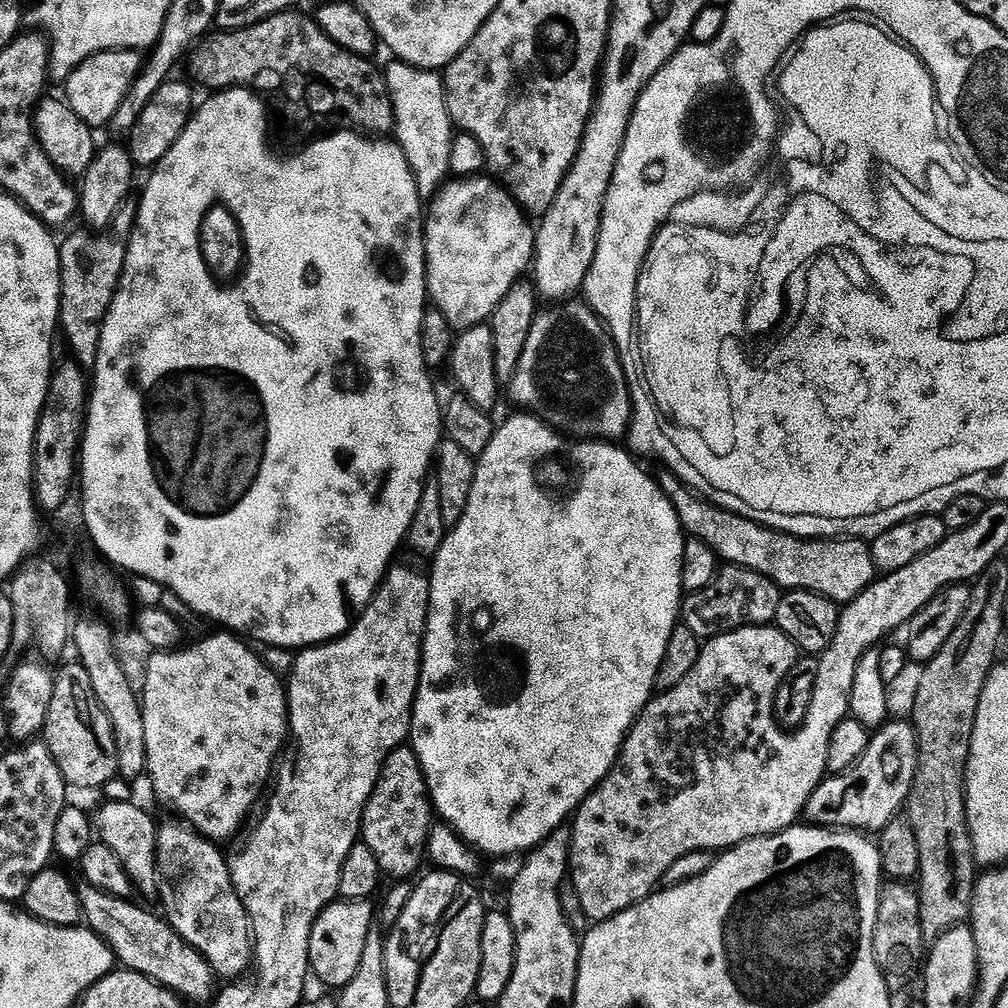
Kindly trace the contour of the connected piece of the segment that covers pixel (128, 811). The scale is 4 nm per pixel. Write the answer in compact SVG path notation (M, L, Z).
M123 799L112 800L94 812L94 828L99 839L117 855L118 861L125 868L126 874L132 880L135 891L145 892L152 896L161 891L160 862L156 852L157 821L152 821L153 813L138 809L137 806Z

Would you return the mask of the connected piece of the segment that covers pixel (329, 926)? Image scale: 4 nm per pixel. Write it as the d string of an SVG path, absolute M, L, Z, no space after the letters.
M334 902L316 920L310 938L310 972L324 984L343 990L362 965L367 936L374 927L374 908L368 902Z

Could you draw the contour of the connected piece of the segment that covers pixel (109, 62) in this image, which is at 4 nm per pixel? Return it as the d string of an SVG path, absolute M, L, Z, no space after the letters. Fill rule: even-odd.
M139 51L100 52L89 57L71 73L66 89L66 103L74 114L93 130L103 129L114 118L118 106L132 89L142 71Z

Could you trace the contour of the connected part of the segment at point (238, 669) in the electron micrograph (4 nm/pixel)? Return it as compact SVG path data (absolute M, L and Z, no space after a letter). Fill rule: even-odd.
M227 630L217 631L217 636L208 636L197 644L189 643L171 651L153 651L148 660L148 669L144 672L144 692L142 688L142 707L144 709L144 729L146 730L146 754L148 763L146 773L153 780L155 795L165 800L173 808L175 815L183 823L191 824L196 831L213 842L228 840L240 832L240 827L248 820L248 815L256 808L268 779L272 776L272 767L276 764L276 755L284 748L284 743L290 740L290 709L285 681L276 677L272 668L267 668L239 635Z

